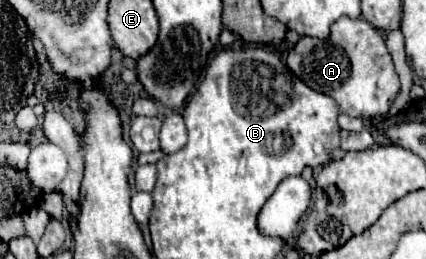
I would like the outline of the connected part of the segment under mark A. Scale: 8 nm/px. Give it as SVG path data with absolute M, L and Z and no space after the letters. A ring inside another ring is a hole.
M338 19L326 41L302 37L288 53L286 65L308 87L330 95L348 117L380 117L388 111L400 91L400 81L386 49L386 41L382 33L364 19Z

